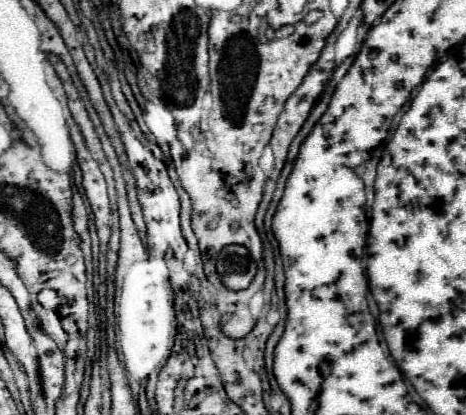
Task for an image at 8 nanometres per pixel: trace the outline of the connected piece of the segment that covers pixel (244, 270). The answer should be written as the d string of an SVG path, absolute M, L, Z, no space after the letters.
M230 244L218 254L216 272L226 288L244 290L256 274L256 262L244 246Z

